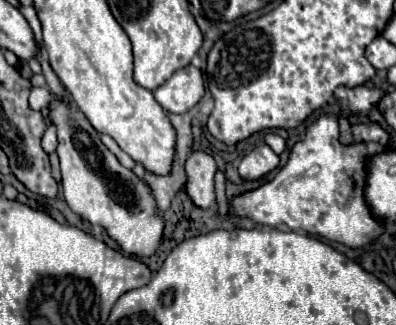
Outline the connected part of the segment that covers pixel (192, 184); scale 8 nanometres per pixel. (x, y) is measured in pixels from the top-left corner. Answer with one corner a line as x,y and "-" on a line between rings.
192,152
192,156
186,162
186,192
192,198
192,202
208,210
216,202
216,188
214,188
214,176
216,176
216,162
212,156
204,152

